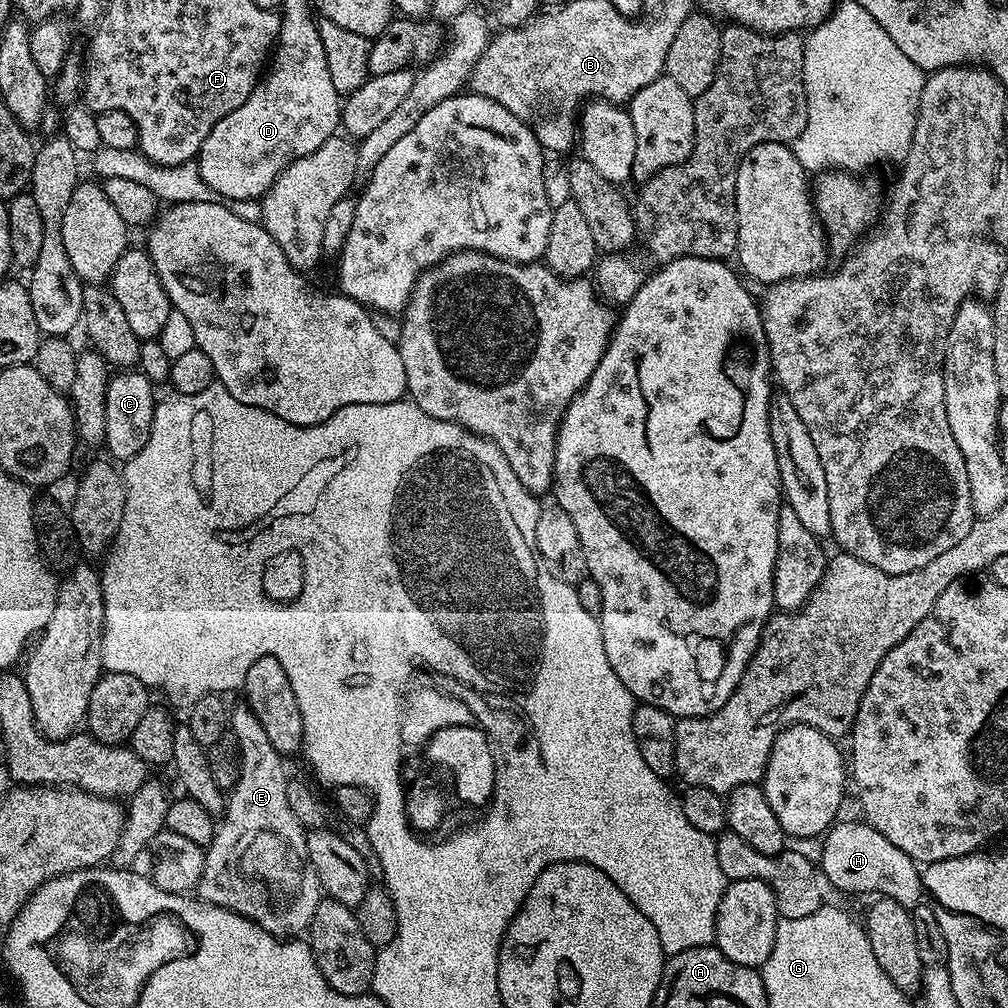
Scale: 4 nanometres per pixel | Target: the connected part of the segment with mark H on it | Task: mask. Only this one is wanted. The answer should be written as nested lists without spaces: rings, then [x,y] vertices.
[[[839,821],[825,833],[818,864],[825,881],[842,892],[886,896],[909,910],[921,903],[924,896],[923,875],[919,865],[905,851],[898,850],[882,837],[871,824]]]

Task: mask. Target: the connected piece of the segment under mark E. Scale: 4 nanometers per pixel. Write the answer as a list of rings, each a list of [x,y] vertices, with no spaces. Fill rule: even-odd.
[[[240,702],[236,709],[231,709],[230,732],[231,735],[236,735],[234,743],[238,749],[238,775],[236,785],[230,789],[227,797],[216,837],[207,845],[204,853],[204,869],[198,885],[198,896],[207,904],[217,904],[237,912],[239,916],[245,916],[271,936],[296,938],[307,933],[314,918],[314,910],[320,905],[322,889],[306,850],[306,830],[300,825],[298,818],[294,818],[290,802],[286,802],[286,790],[290,783],[290,777],[284,773],[286,760],[278,750],[274,750],[274,746],[270,746],[270,738],[266,738],[262,722],[254,718],[247,703]]]

